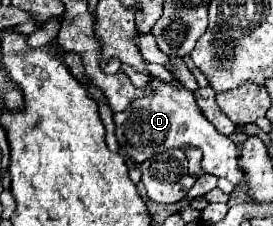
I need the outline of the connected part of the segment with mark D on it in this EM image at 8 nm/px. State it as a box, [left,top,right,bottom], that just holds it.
[113,78,243,186]

